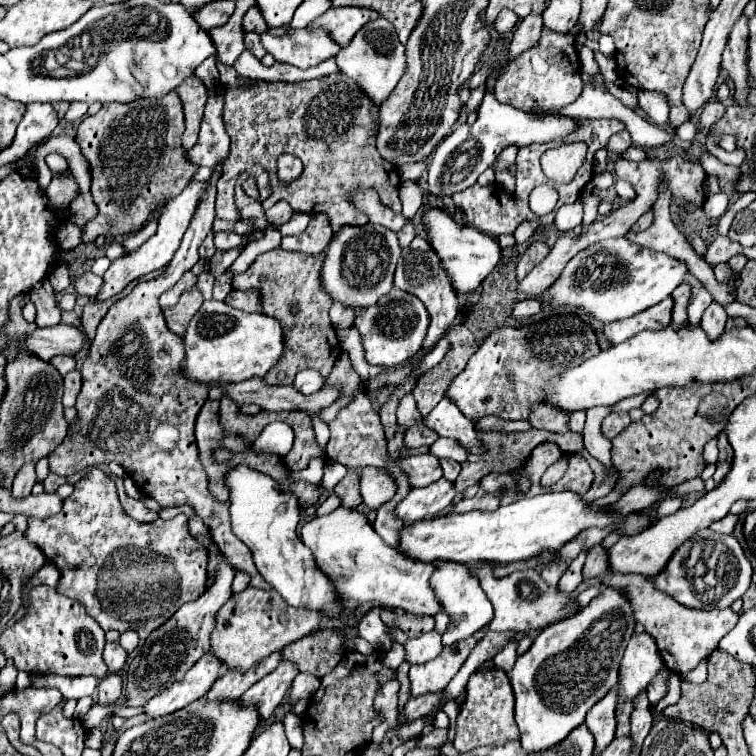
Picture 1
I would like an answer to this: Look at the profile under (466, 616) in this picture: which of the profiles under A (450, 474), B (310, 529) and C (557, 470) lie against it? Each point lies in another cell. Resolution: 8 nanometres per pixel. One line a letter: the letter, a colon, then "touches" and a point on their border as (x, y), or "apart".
A: apart
B: touches (433, 589)
C: apart

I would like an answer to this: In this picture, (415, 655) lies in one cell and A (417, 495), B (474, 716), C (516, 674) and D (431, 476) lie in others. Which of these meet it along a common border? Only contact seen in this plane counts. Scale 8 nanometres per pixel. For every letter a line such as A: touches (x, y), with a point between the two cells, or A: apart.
A: apart
B: apart
C: apart
D: apart

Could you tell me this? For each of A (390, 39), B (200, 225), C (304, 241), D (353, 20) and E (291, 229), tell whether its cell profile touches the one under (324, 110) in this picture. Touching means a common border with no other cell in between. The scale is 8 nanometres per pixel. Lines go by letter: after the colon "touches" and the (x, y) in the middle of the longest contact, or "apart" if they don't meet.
A: touches (360, 87)
B: touches (216, 190)
C: touches (327, 218)
D: apart
E: touches (304, 213)

